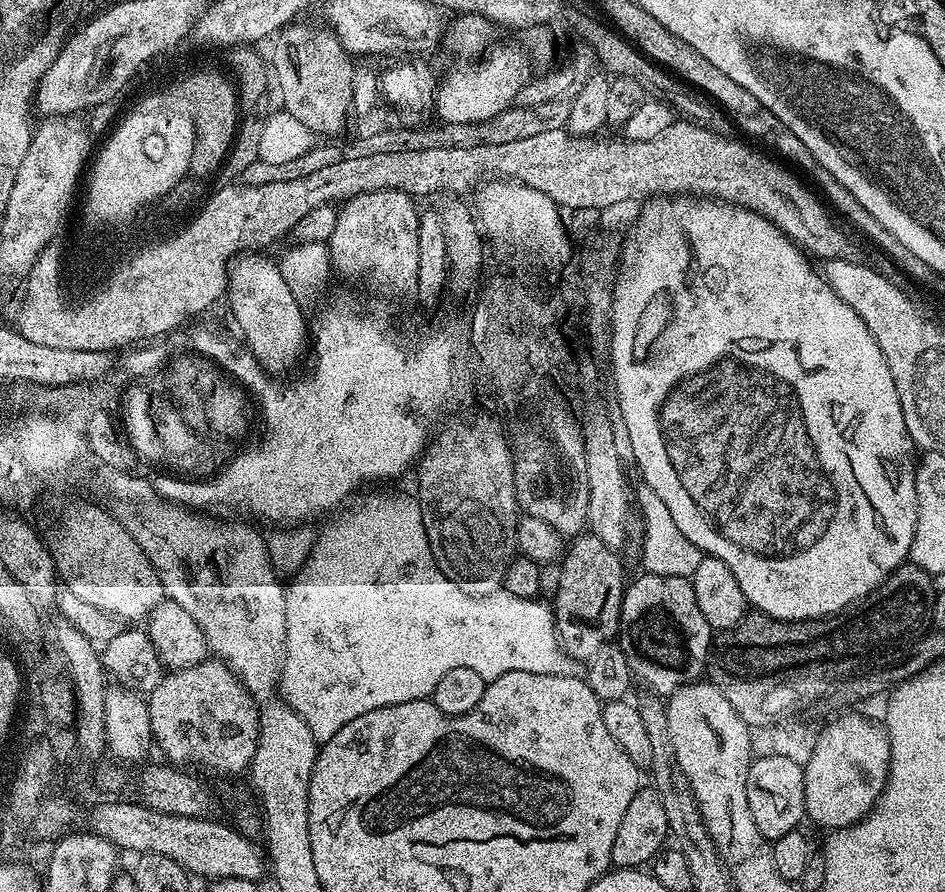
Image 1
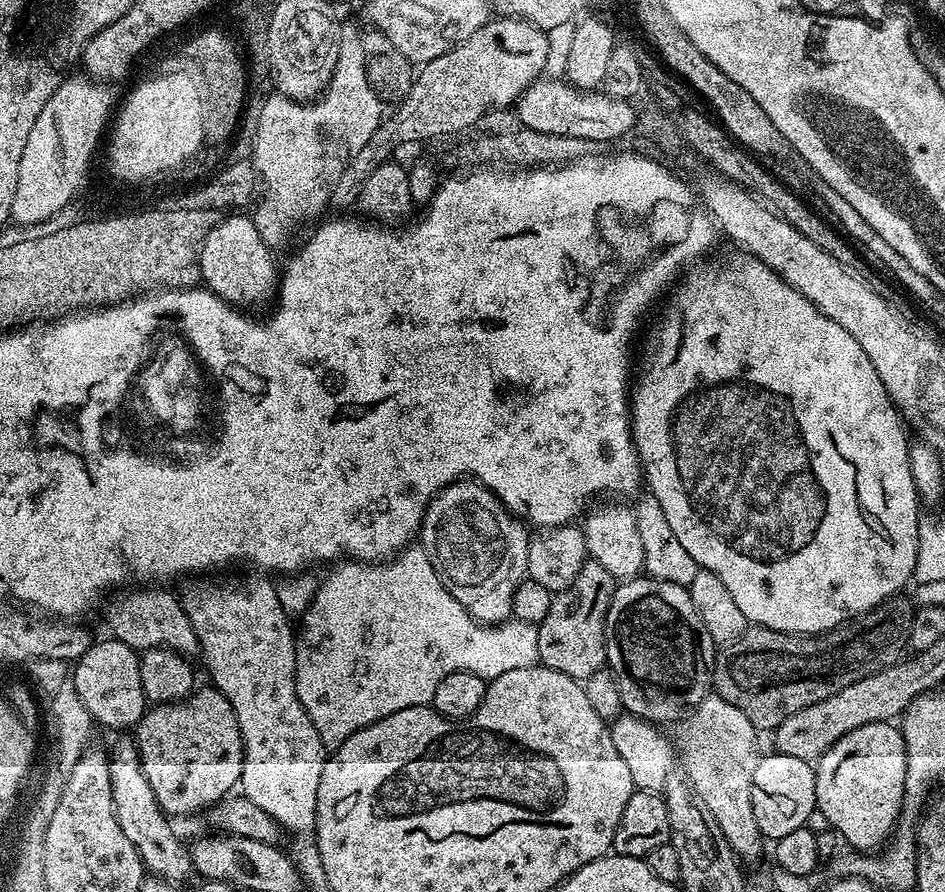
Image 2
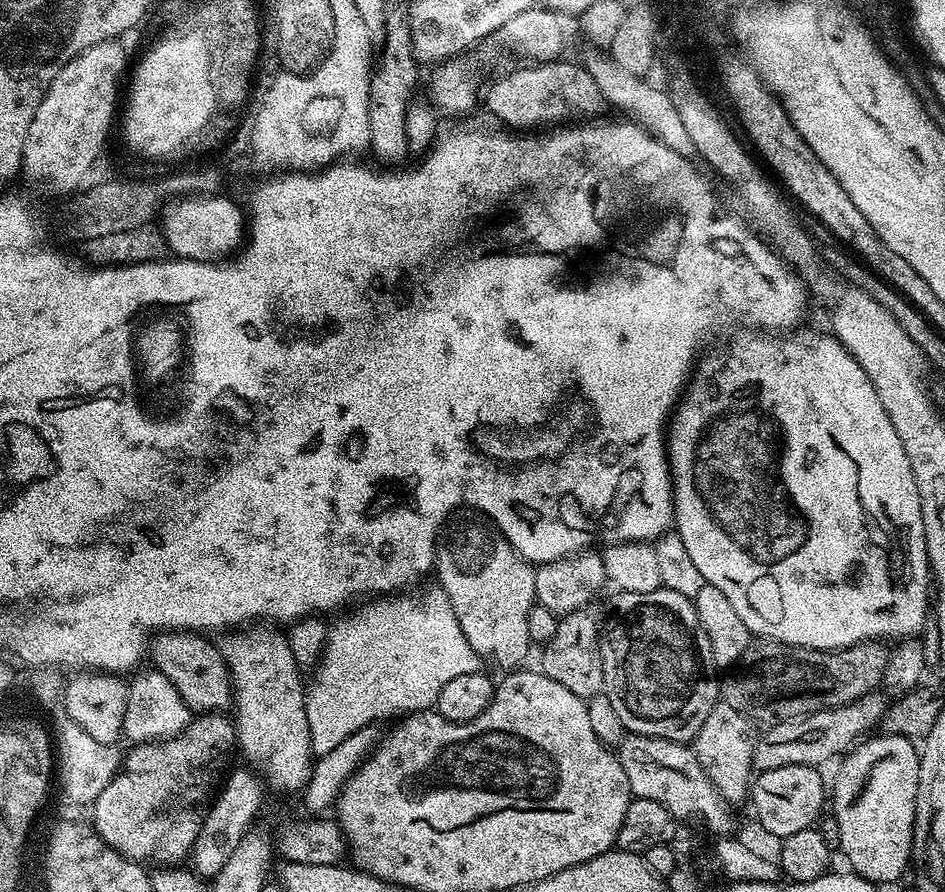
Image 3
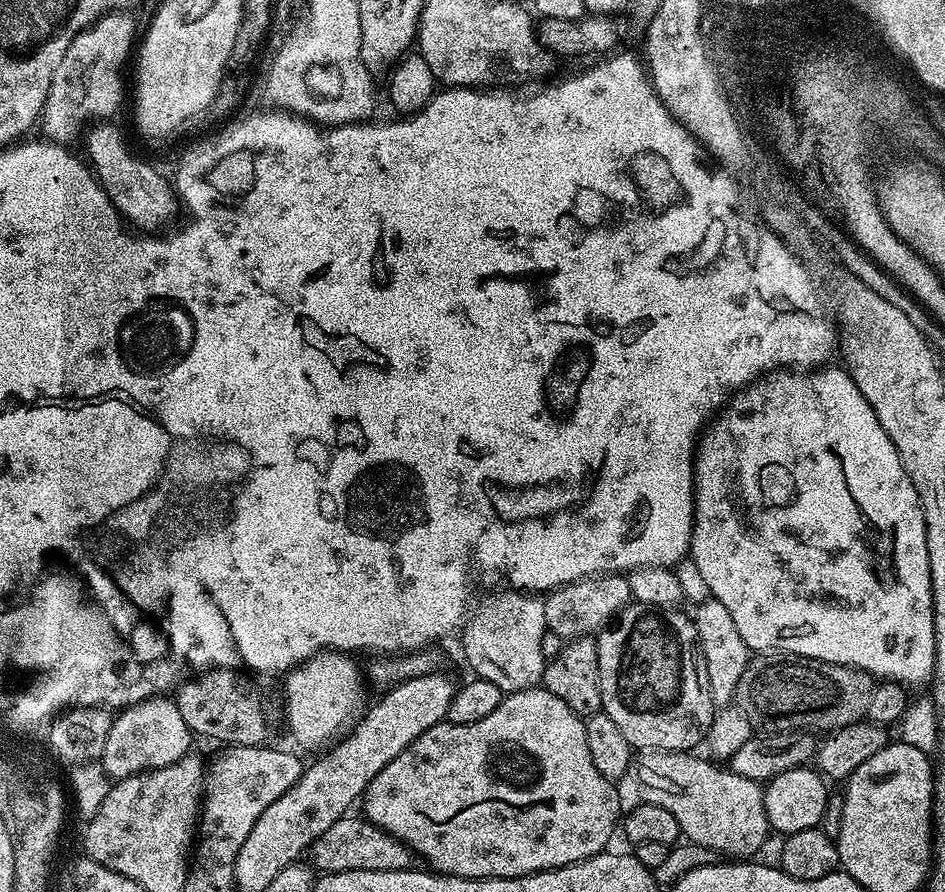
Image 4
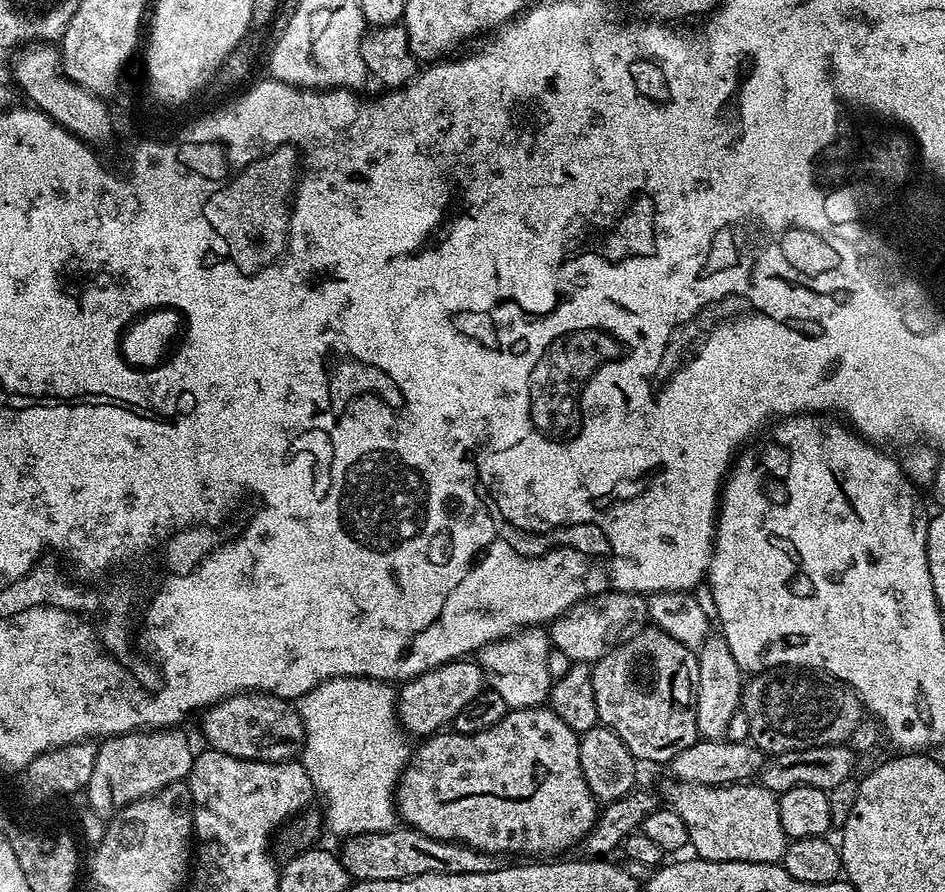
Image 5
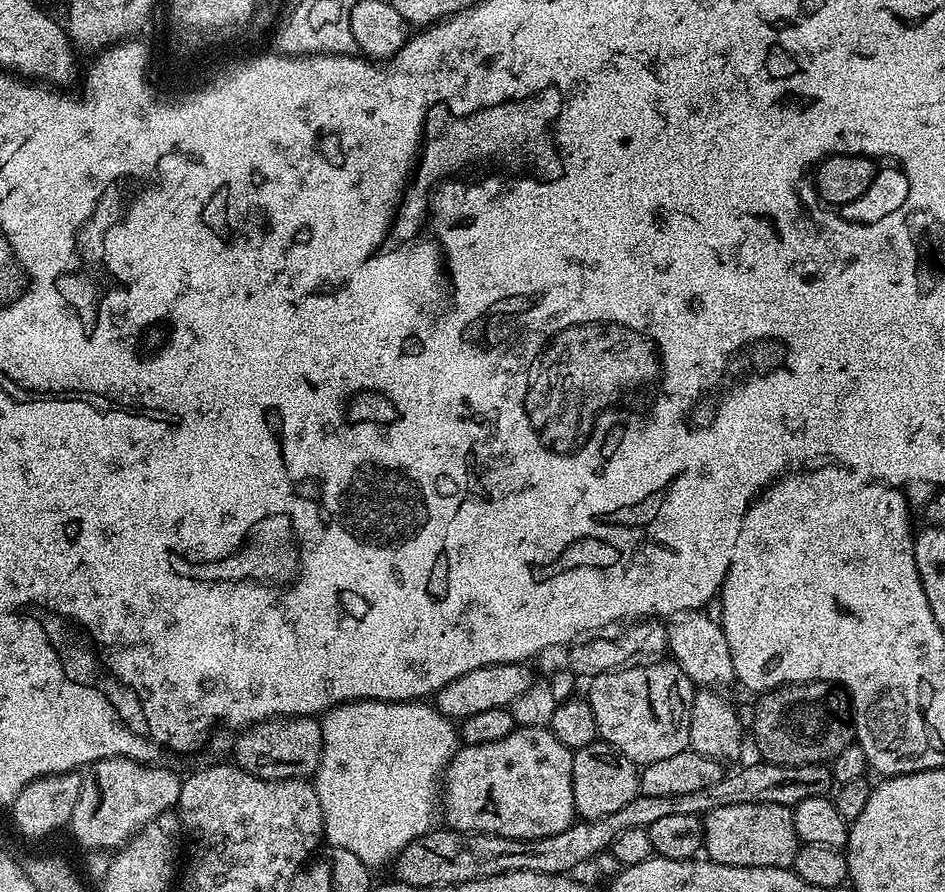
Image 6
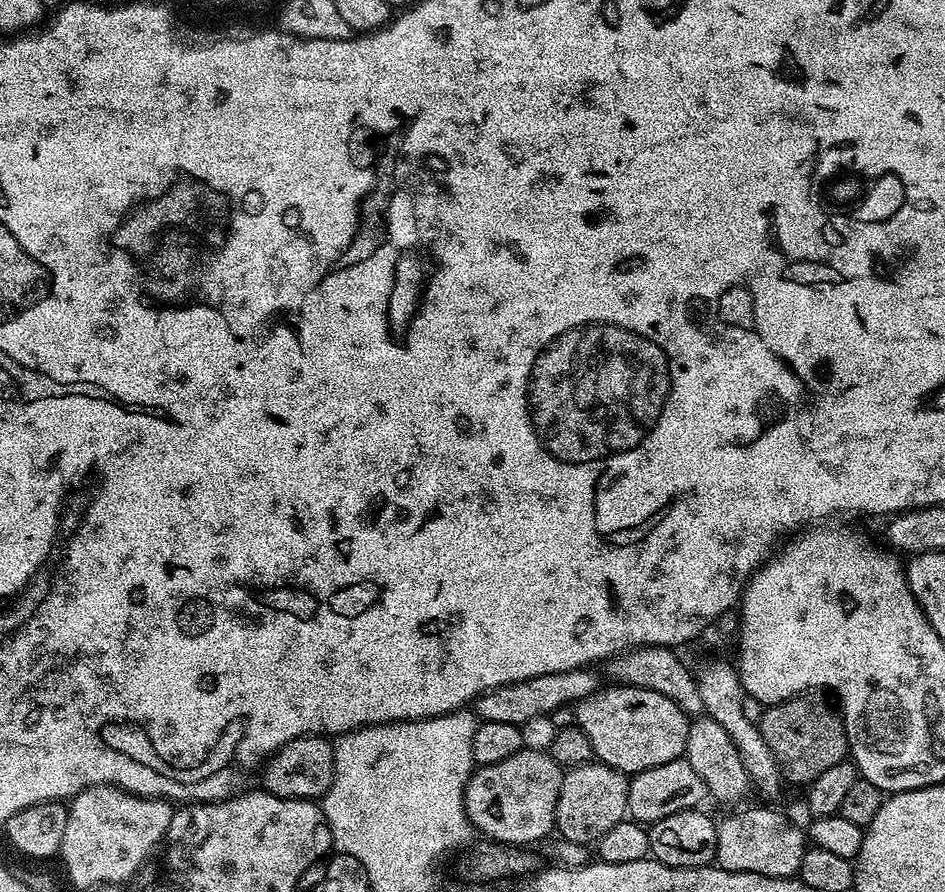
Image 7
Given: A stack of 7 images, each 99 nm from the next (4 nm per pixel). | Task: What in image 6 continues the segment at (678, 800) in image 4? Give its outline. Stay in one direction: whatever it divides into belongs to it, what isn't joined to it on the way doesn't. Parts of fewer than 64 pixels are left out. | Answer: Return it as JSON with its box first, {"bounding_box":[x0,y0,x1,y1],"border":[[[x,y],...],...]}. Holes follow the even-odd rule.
{"bounding_box":[702,804,801,868],"border":[[[739,804],[718,806],[702,818],[703,851],[707,859],[726,866],[755,868],[792,868],[801,840],[794,830],[792,808],[786,804]]]}

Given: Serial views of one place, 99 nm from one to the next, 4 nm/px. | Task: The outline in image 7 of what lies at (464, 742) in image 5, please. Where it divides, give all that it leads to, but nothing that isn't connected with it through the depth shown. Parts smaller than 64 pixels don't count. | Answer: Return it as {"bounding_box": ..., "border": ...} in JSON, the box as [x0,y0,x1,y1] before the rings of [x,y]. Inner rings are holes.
{"bounding_box":[464,748,562,846],"border":[[[523,748],[518,754],[510,754],[506,762],[494,762],[477,767],[468,779],[464,791],[464,809],[468,811],[468,821],[477,833],[485,832],[487,839],[513,846],[532,846],[535,840],[553,835],[556,827],[555,808],[558,806],[562,769],[554,762],[551,751],[539,752],[533,748]]]}

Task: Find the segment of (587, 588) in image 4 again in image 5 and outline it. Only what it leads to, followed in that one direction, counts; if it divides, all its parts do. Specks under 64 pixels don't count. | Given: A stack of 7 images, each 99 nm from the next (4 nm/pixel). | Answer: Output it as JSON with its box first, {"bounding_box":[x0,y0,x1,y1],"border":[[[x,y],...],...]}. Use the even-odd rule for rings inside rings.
{"bounding_box":[548,592,648,664],"border":[[[605,592],[601,596],[580,601],[560,618],[552,621],[548,633],[551,645],[566,654],[573,663],[592,664],[613,647],[620,634],[632,622],[645,623],[648,617],[648,599],[635,592]]]}

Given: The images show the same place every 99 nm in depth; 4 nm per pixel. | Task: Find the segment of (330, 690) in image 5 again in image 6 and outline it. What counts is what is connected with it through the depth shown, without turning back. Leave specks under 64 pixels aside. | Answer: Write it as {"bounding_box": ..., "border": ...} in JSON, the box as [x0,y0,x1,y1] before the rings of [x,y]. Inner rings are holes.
{"bounding_box":[314,700,458,870],"border":[[[351,700],[348,704],[337,704],[335,708],[329,708],[323,713],[320,720],[322,730],[322,758],[320,765],[314,773],[314,787],[318,794],[318,802],[322,806],[322,818],[324,819],[324,840],[332,848],[350,850],[350,854],[356,855],[369,870],[377,870],[384,863],[395,861],[400,852],[410,843],[433,831],[435,820],[438,820],[438,801],[442,796],[442,777],[444,769],[452,760],[458,747],[458,728],[453,721],[428,702],[415,700],[399,700],[398,702],[382,702],[381,700]]]}

